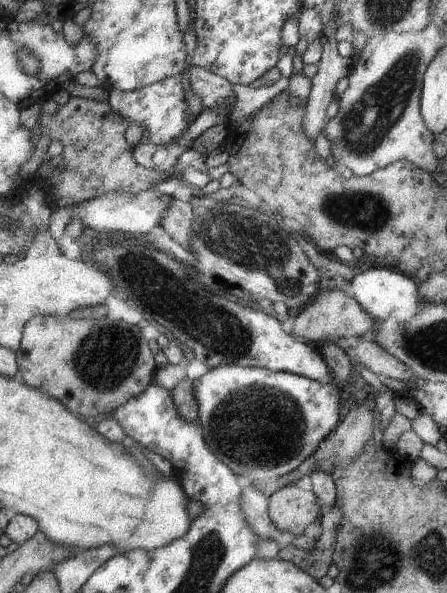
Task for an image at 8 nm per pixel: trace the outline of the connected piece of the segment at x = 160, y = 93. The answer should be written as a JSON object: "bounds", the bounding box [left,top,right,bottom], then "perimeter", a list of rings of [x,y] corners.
{"bounds":[107,74,195,145],"perimeter":[[[177,74],[126,92],[110,89],[107,102],[118,115],[143,127],[143,141],[164,145],[174,143],[195,119],[188,117],[182,92],[181,77]]]}

